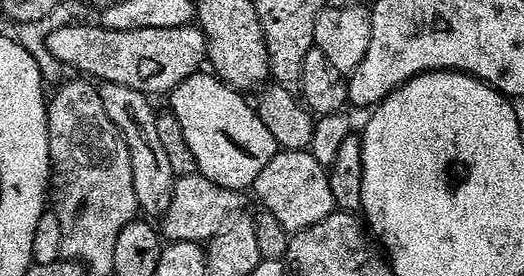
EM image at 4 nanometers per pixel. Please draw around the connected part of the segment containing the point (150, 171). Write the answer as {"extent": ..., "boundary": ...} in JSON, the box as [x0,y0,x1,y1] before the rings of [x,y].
{"extent":[97,83,175,216],"boundary":[[[100,83],[97,95],[99,100],[103,100],[103,108],[107,116],[111,116],[115,128],[119,128],[123,140],[127,140],[127,152],[131,152],[131,180],[140,213],[145,216],[164,214],[167,204],[171,204],[175,175],[155,129],[158,111],[153,110],[149,103],[152,101],[146,94],[123,84]]]}

